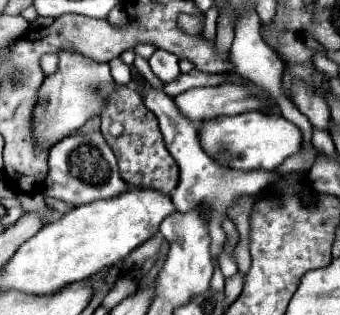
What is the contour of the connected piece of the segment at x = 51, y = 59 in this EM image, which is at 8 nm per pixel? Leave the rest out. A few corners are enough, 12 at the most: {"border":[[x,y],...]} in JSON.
{"border":[[56,54],[43,55],[40,66],[46,75],[58,66]]}

